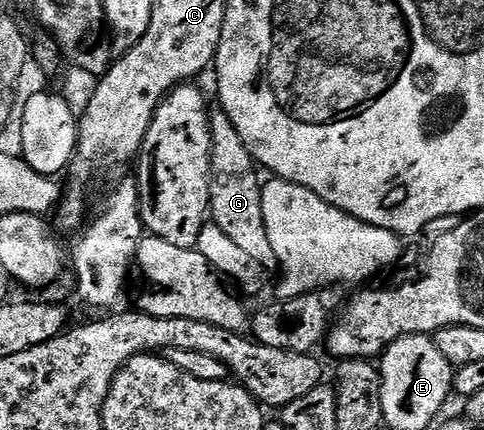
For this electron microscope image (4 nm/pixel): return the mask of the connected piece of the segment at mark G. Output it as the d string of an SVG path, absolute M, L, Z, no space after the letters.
M221 108L210 111L211 123L211 208L210 217L233 244L244 249L257 264L264 268L278 267L277 252L273 252L273 244L269 244L269 232L265 228L263 215L263 186L259 182L260 171L249 148L241 140L237 128L233 128L233 120Z

